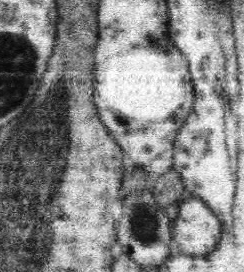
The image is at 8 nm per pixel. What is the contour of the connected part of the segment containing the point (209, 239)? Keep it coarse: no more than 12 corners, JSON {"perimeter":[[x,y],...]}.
{"perimeter":[[190,198],[173,222],[175,250],[206,256],[221,222],[202,199]]}

